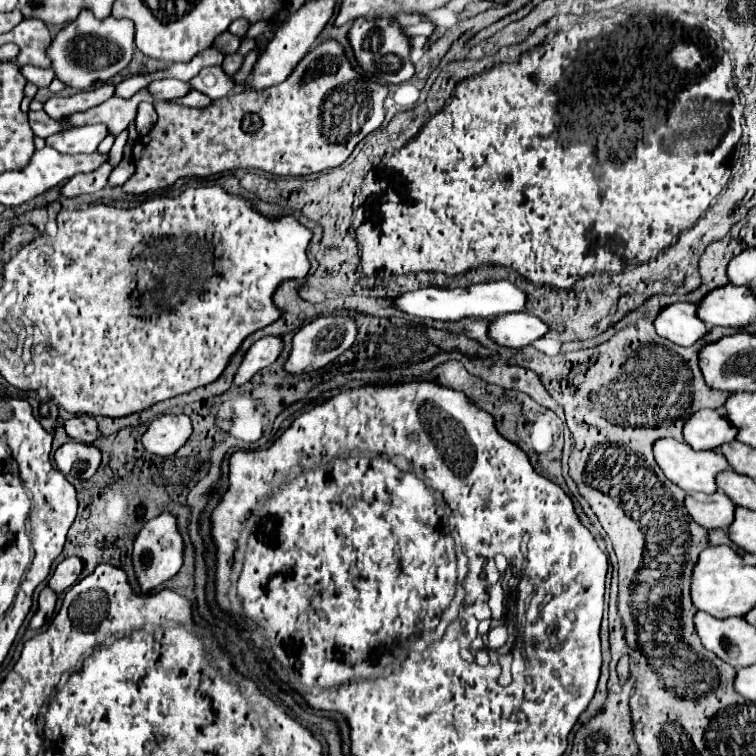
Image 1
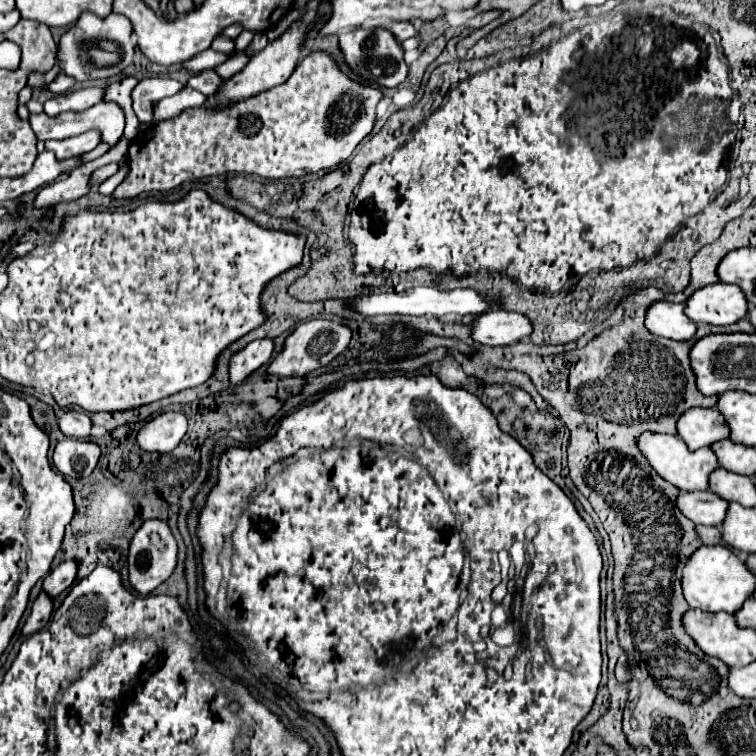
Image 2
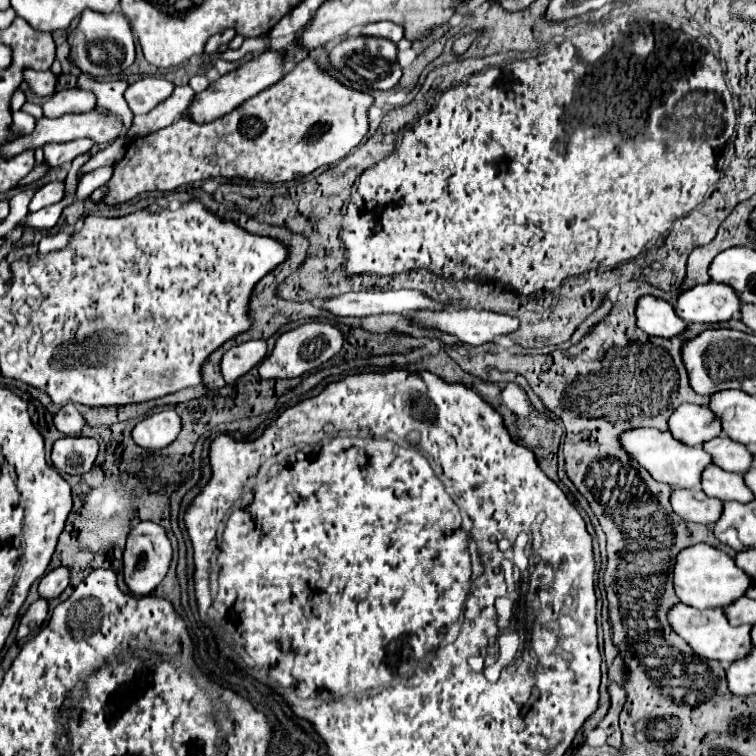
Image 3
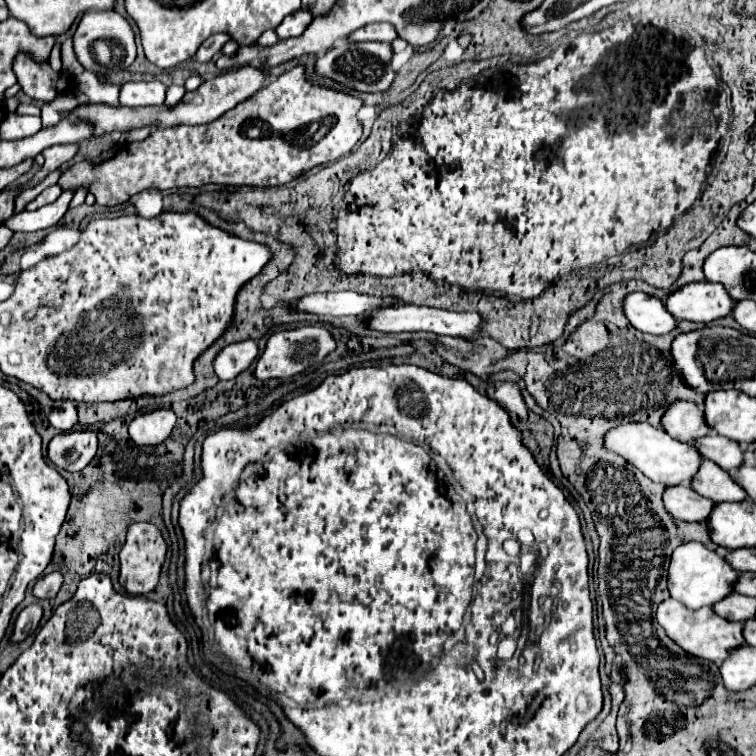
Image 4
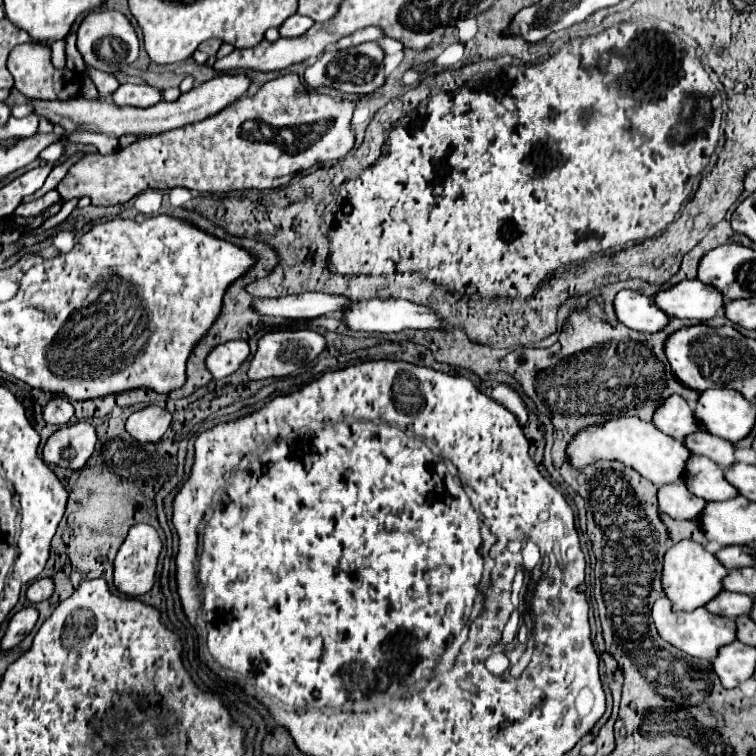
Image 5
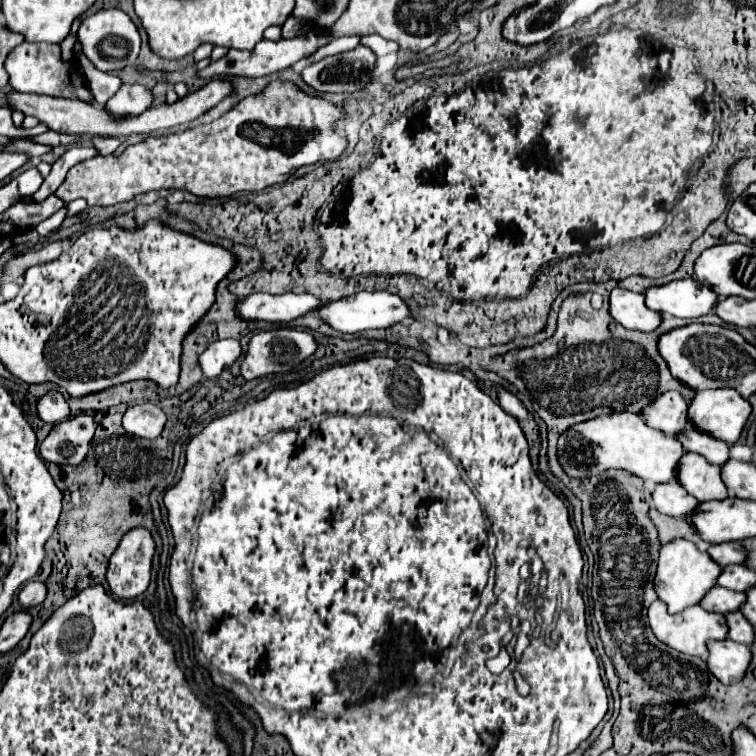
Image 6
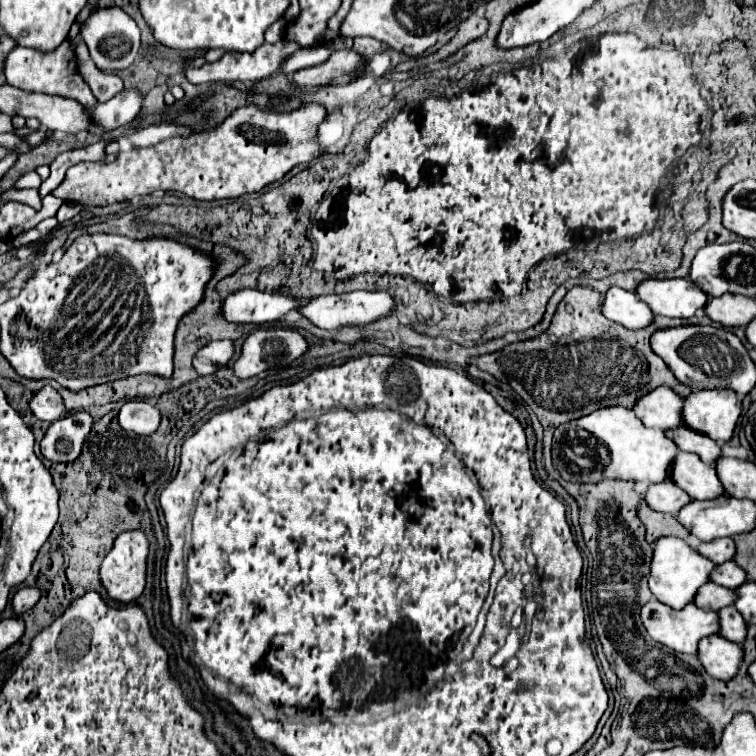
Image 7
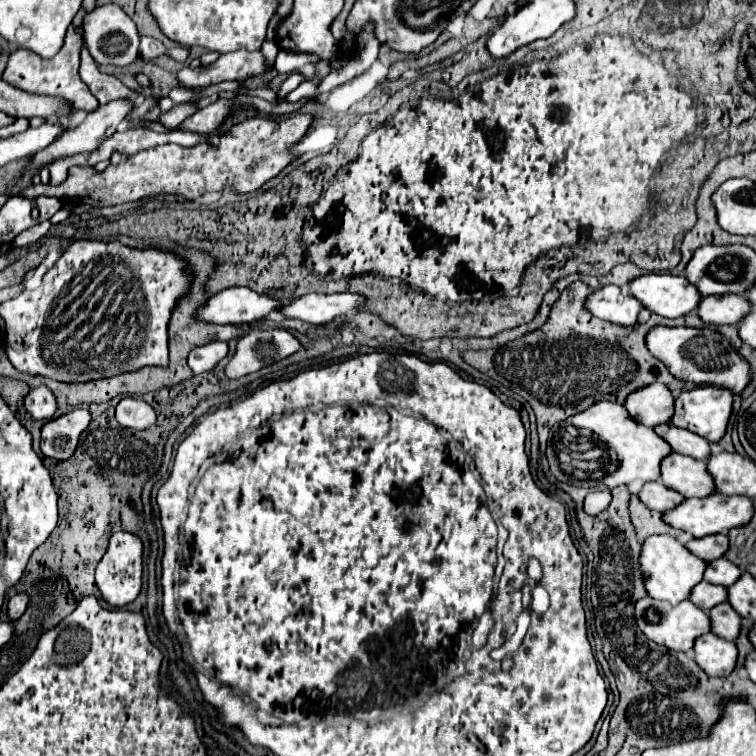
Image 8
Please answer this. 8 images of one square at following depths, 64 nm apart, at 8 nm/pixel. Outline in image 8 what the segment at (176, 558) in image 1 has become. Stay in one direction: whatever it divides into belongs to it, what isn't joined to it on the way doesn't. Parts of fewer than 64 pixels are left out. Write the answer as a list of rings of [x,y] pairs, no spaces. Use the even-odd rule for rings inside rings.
[[[116,532],[110,538],[110,546],[96,566],[96,586],[102,598],[114,608],[122,608],[134,602],[142,586],[142,542],[138,536],[130,532]]]

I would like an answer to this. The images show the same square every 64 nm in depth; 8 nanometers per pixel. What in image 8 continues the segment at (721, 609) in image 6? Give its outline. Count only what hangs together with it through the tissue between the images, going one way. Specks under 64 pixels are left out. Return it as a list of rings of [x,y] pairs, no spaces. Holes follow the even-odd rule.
[[[698,582],[688,598],[692,604],[696,604],[698,608],[702,608],[704,612],[708,612],[708,608],[720,604],[726,600],[726,588],[724,586],[716,586],[716,584],[708,584],[708,582]]]

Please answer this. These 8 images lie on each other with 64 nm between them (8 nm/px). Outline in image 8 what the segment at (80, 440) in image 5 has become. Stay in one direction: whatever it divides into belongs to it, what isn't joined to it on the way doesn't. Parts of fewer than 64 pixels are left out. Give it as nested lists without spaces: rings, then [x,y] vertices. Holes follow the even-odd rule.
[[[76,408],[68,414],[48,420],[42,426],[42,454],[56,460],[66,460],[74,454],[78,436],[88,428],[90,412]]]

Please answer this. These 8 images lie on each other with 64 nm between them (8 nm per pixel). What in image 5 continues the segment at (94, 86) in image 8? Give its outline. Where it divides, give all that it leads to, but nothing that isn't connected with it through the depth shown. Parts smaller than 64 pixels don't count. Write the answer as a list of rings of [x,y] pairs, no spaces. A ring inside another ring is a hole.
[[[86,66],[86,68],[84,68],[84,76],[88,76],[88,78],[94,82],[94,86],[96,86],[96,90],[98,90],[100,100],[106,100],[106,98],[108,98],[110,94],[114,94],[114,92],[116,92],[116,88],[120,86],[114,74],[94,72],[94,70],[90,70],[90,66]]]

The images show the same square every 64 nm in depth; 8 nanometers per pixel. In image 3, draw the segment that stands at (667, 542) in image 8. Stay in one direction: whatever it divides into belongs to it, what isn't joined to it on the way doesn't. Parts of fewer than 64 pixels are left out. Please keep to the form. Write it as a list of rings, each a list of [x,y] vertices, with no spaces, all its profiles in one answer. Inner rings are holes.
[[[694,544],[680,550],[680,554],[676,556],[672,576],[674,576],[674,592],[680,598],[680,602],[698,610],[722,608],[726,604],[732,604],[750,586],[750,578],[734,564],[734,560],[708,544]]]

